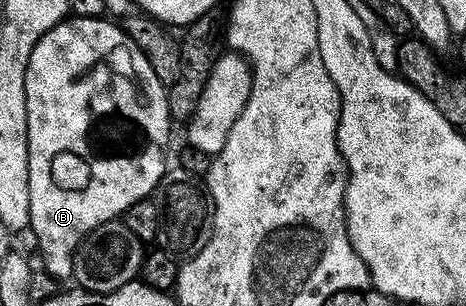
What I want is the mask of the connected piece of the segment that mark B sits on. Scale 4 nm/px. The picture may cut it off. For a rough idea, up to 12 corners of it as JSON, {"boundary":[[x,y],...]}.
{"boundary":[[63,18],[24,77],[30,226],[69,280],[168,169],[167,84]]}

